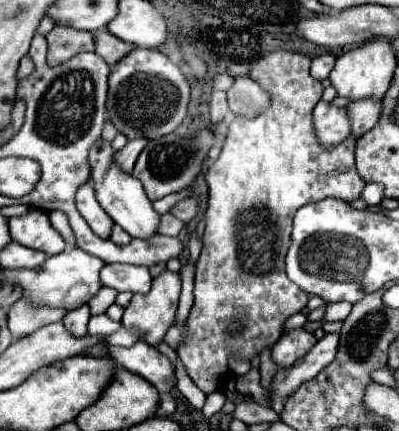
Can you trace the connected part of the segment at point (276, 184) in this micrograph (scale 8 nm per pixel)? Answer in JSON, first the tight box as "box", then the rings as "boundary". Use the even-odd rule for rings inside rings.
{"box":[178,50,366,394],"boundary":[[[274,50],[262,56],[248,76],[258,82],[270,94],[270,106],[254,118],[234,116],[228,126],[228,136],[222,146],[220,158],[206,172],[208,182],[208,210],[206,210],[206,232],[202,254],[196,264],[196,282],[194,282],[194,306],[186,320],[186,330],[182,344],[178,346],[178,356],[184,362],[194,384],[210,394],[220,390],[228,374],[228,356],[238,352],[240,356],[256,356],[266,346],[272,346],[282,336],[282,326],[288,316],[300,312],[308,296],[302,292],[284,270],[284,258],[288,244],[292,242],[292,218],[294,212],[310,202],[324,198],[338,198],[344,202],[360,198],[366,182],[358,176],[354,164],[356,140],[350,136],[338,148],[324,150],[312,128],[312,110],[322,98],[322,84],[314,80],[308,72],[310,58],[298,52]],[[266,252],[274,252],[274,266],[266,272]],[[242,322],[246,328],[240,334],[230,334],[228,324]]]}

